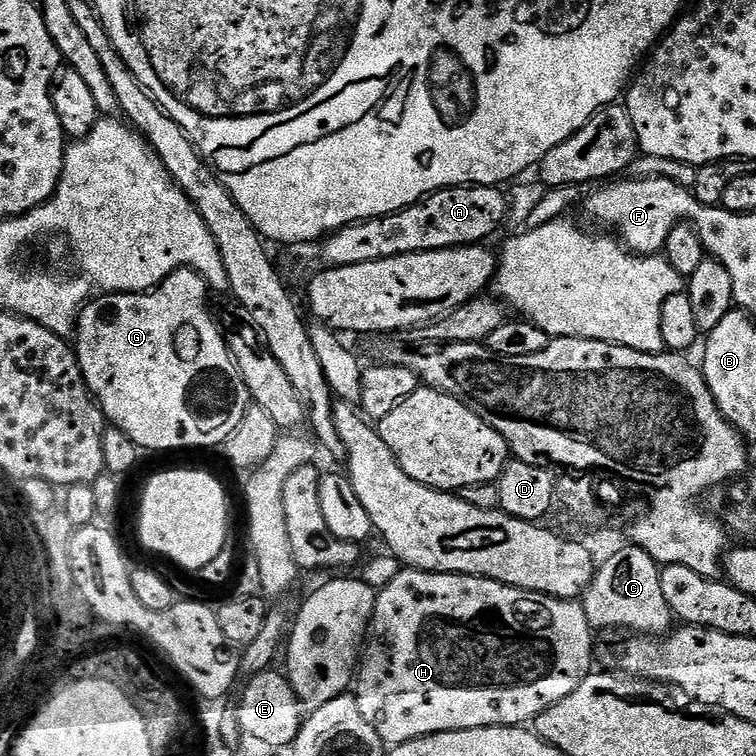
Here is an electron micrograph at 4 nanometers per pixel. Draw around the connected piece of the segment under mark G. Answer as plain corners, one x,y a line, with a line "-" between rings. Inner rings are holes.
190,268
171,272
147,292
97,295
80,309
74,347
84,381
111,427
134,438
142,450
172,452
175,448
212,448
236,432
250,405
246,382
232,359
215,315
208,313
207,279

